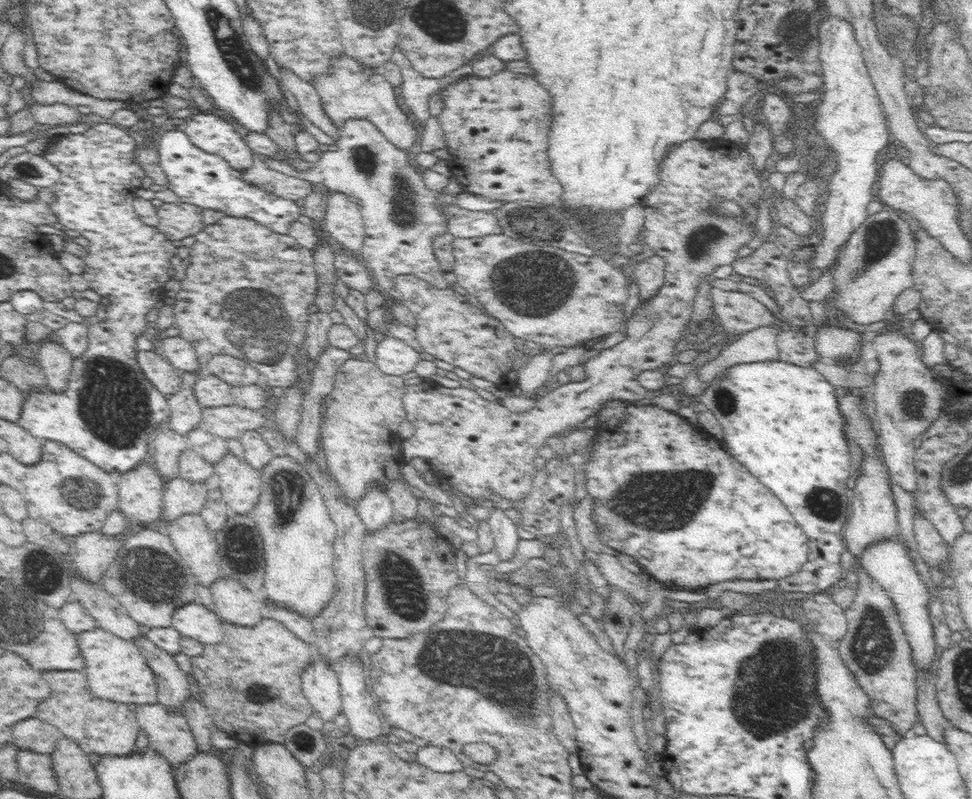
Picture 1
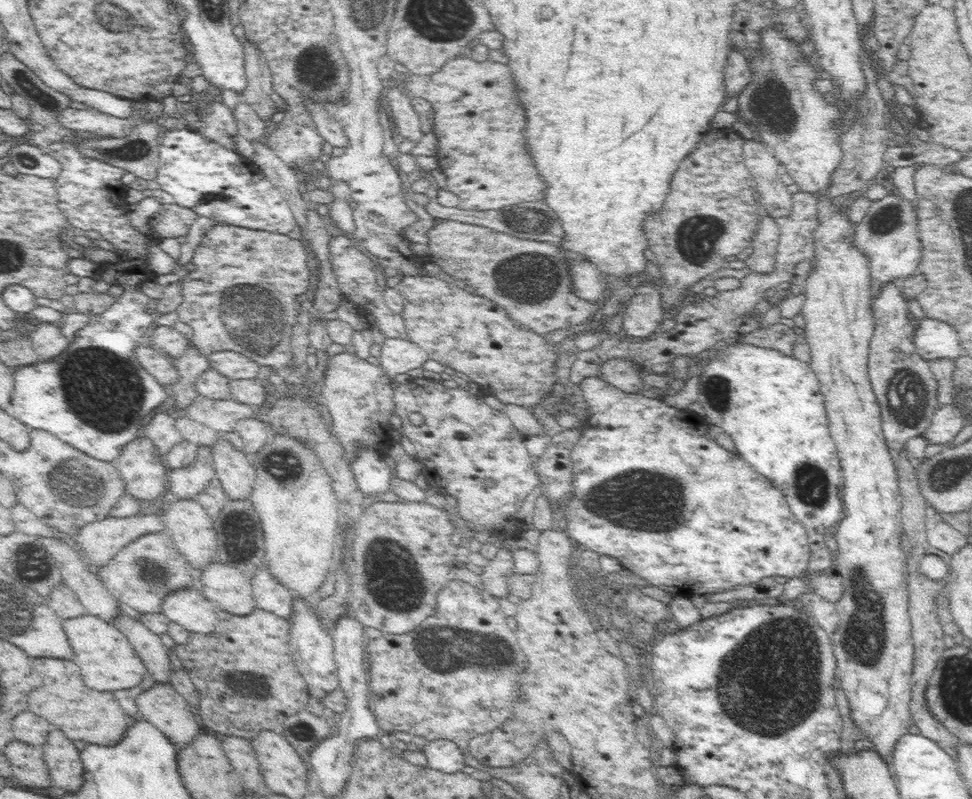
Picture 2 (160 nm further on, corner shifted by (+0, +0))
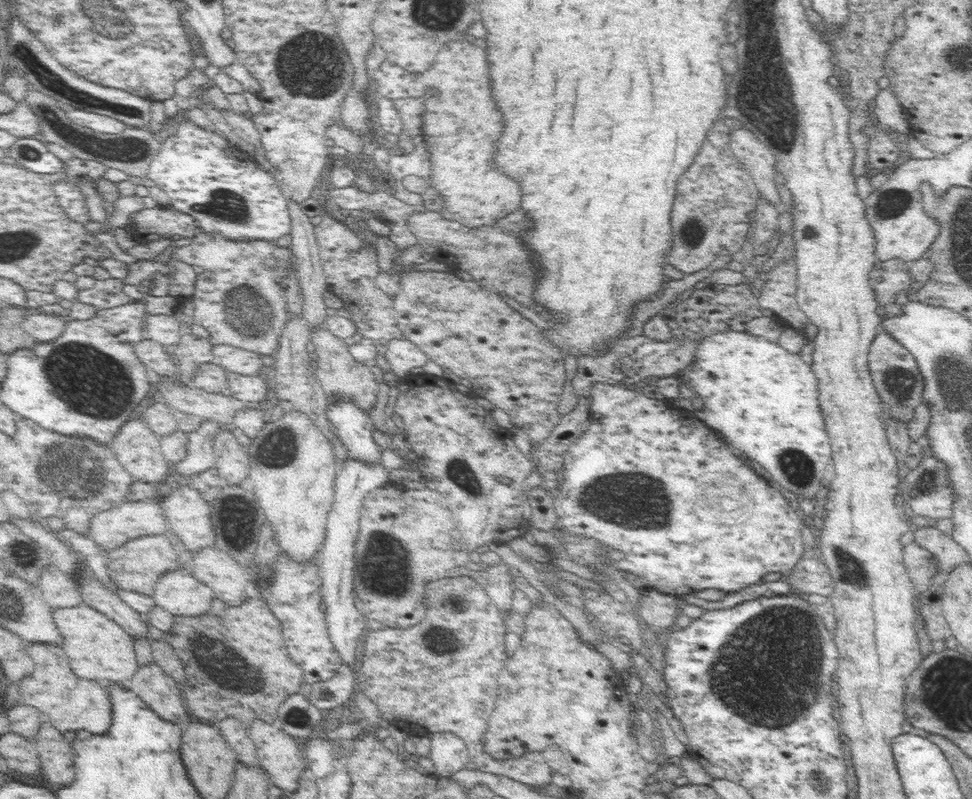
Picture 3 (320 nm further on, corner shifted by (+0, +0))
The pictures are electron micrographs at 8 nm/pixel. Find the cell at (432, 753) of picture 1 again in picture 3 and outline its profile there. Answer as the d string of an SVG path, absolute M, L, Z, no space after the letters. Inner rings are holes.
M450 732L427 734L431 740L429 757L436 774L451 777L455 772L468 767L470 758L462 738Z

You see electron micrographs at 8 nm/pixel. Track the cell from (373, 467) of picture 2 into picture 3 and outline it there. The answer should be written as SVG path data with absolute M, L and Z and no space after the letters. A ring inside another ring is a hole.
M338 400L338 402L331 403L329 401L326 416L328 417L328 421L336 427L338 438L340 438L344 447L350 452L352 460L354 460L354 458L358 458L358 460L355 460L356 462L364 462L364 460L366 460L366 462L370 462L372 466L374 466L372 462L380 462L380 452L382 452L382 449L376 445L374 436L372 436L375 426L369 414L364 414L354 402Z

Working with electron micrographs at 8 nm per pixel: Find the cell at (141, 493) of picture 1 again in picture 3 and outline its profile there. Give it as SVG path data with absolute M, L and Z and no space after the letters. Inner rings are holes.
M128 420L110 442L120 464L132 478L160 482L168 474L168 464L160 452L156 434L142 420Z

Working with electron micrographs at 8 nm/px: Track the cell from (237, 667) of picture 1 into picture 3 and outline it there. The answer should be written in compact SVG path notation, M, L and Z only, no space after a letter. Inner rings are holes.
M248 598L238 608L214 600L206 614L175 615L172 628L164 638L182 661L188 677L181 687L184 704L188 714L198 722L216 725L226 717L234 717L246 727L254 719L271 724L288 694L297 693L297 686L300 688L304 683L300 682L300 666L286 652L280 622L270 606L258 598Z

